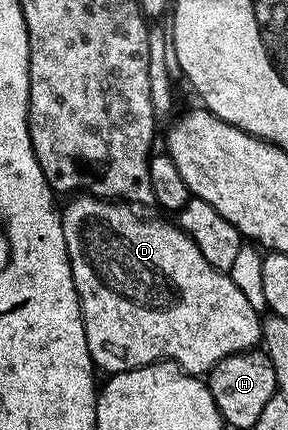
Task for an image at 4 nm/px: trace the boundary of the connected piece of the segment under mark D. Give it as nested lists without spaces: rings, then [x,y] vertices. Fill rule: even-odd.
[[[78,195],[67,201],[70,202],[66,209],[64,205],[61,210],[64,243],[74,286],[82,302],[88,351],[99,370],[107,369],[107,374],[113,375],[167,361],[191,375],[206,375],[220,359],[253,350],[261,342],[260,313],[248,303],[229,272],[212,267],[177,224],[145,221],[134,214],[137,212],[129,204],[100,197]],[[166,281],[174,288],[174,298],[167,305]]]

